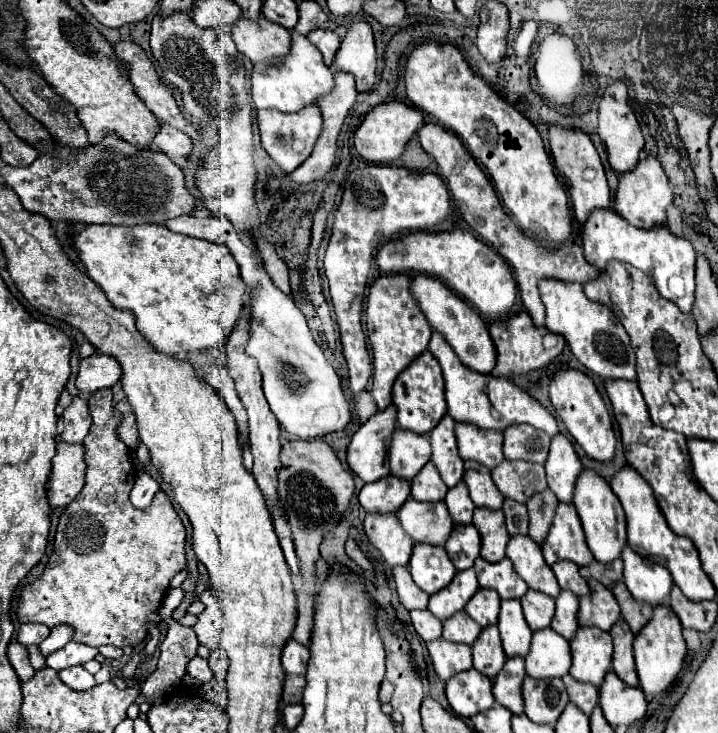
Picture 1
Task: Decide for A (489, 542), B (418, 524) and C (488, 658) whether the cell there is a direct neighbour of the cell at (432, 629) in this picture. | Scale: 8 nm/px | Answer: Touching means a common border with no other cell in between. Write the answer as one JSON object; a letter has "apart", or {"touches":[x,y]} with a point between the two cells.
{"A":"apart","B":"apart","C":"apart"}

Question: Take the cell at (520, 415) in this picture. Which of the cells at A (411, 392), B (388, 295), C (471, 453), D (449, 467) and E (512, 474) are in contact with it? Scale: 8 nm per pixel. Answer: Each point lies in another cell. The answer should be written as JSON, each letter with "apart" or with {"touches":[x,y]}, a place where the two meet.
{"A":{"touches":[442,379]},"B":{"touches":[429,341]},"C":{"touches":[479,427]},"D":{"touches":[451,418]},"E":"apart"}

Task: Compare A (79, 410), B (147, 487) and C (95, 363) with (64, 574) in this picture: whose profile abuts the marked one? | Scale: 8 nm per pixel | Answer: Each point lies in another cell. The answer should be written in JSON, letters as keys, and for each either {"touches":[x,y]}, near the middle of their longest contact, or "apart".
{"A":{"touches":[90,417]},"B":{"touches":[132,502]},"C":{"touches":[98,390]}}

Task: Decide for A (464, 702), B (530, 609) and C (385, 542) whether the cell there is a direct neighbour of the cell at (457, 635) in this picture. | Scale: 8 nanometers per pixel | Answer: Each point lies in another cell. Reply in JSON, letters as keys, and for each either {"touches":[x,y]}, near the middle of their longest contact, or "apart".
{"A":"apart","B":"apart","C":"apart"}

